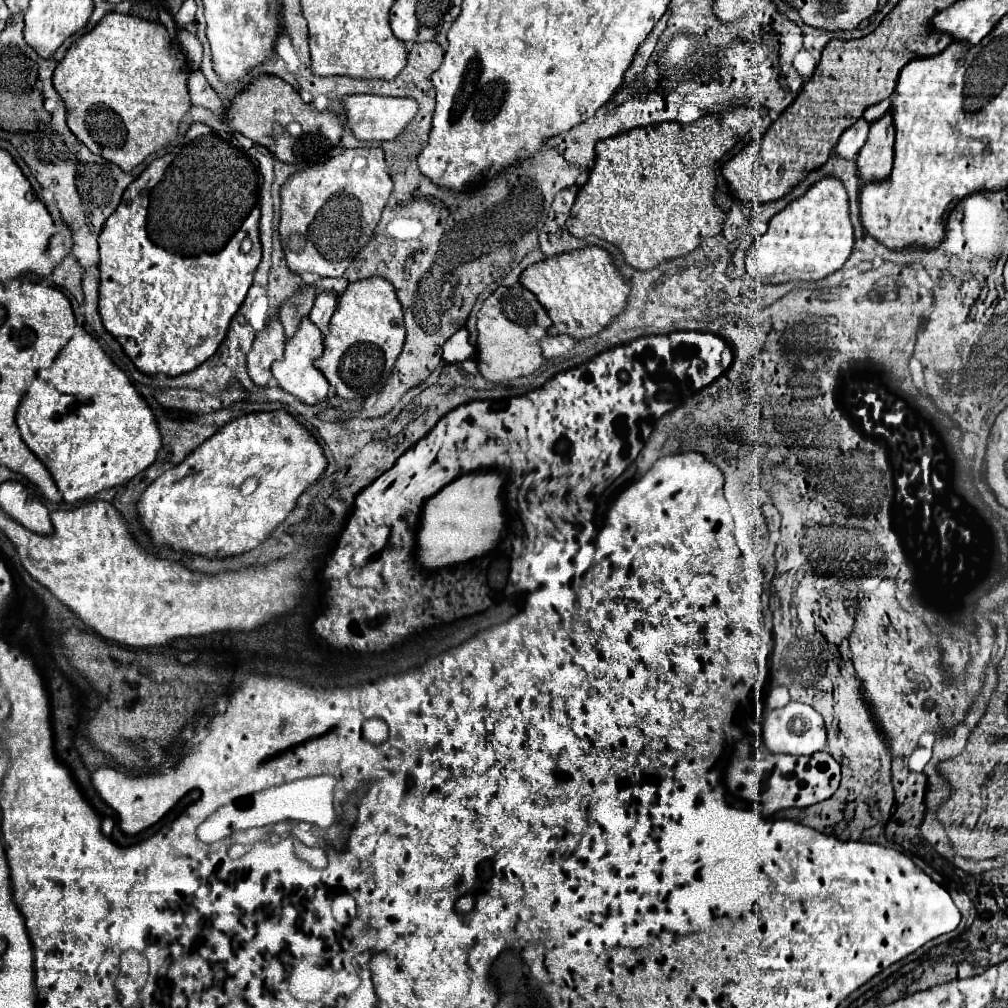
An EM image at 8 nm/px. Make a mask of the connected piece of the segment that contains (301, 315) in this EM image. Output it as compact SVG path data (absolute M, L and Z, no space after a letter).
M306 288L306 290L300 290L292 302L286 304L286 308L282 308L282 314L280 314L280 322L284 326L284 334L286 334L286 340L290 340L296 330L298 330L298 324L310 314L312 310L312 302L314 302L314 288Z

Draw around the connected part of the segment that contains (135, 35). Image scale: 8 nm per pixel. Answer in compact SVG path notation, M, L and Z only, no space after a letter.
M118 12L106 14L94 30L80 36L54 70L54 88L66 104L68 128L88 146L90 152L118 164L124 172L132 172L150 154L176 140L180 122L192 106L186 80L186 58L178 42L168 36L166 28L138 16Z

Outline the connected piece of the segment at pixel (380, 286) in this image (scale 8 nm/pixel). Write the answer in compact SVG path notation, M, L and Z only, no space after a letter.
M384 278L352 282L338 298L330 332L324 338L324 354L316 362L318 370L344 400L362 400L372 390L380 390L392 374L394 362L404 346L404 318L394 286Z

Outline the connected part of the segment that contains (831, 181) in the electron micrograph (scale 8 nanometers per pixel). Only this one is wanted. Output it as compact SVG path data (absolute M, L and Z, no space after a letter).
M822 178L802 198L788 204L786 210L782 210L770 220L768 232L758 240L754 240L754 244L746 254L746 272L760 284L784 284L796 280L818 282L840 270L848 260L848 256L852 254L852 248L854 248L854 234L848 218L846 190L842 190L842 182L838 182L838 178Z

